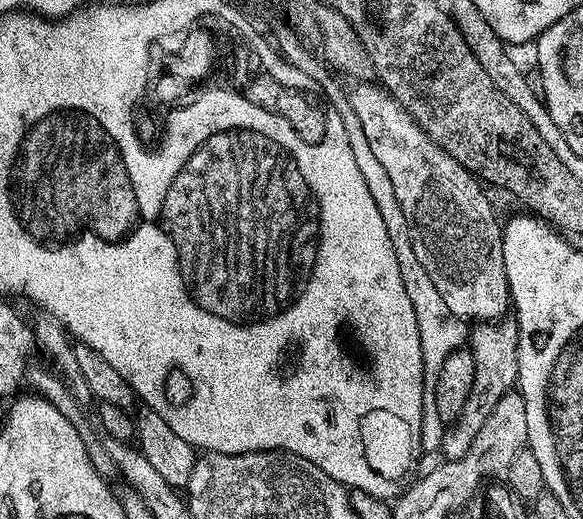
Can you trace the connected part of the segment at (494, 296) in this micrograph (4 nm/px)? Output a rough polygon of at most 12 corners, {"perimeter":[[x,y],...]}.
{"perimeter":[[383,87],[350,92],[455,316],[509,311],[485,185]]}

